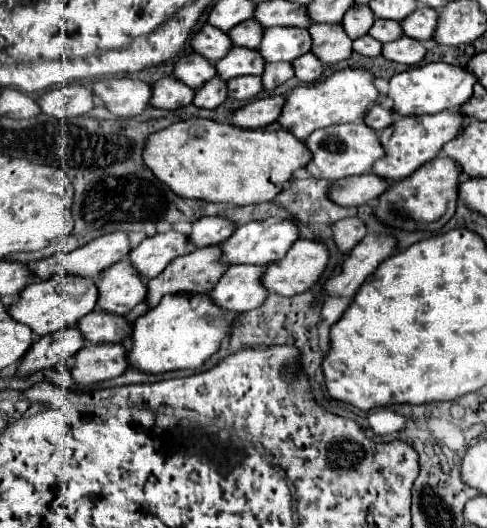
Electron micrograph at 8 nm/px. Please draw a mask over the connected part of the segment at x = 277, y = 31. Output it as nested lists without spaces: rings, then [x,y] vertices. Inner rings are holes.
[[[270,27],[264,29],[260,47],[264,61],[288,61],[292,63],[300,55],[310,51],[310,33],[304,27]]]

